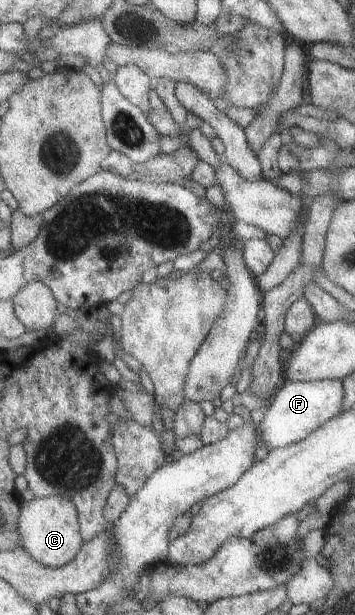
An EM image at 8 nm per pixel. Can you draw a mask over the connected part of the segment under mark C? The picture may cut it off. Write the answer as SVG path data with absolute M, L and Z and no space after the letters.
M62 495L35 496L33 500L23 503L19 514L19 530L23 542L22 548L44 566L64 566L72 561L85 546L77 506L68 497Z

